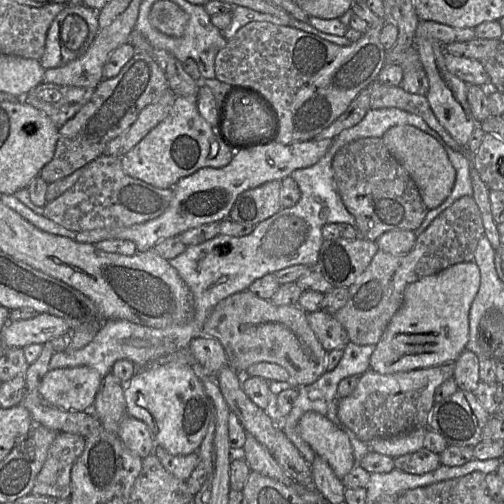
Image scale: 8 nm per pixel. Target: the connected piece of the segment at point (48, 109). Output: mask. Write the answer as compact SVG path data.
M41 83L23 101L43 111L60 128L90 101L95 89Z

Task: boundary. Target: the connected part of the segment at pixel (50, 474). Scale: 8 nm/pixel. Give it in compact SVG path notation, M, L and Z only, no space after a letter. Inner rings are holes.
M59 433L49 448L31 494L57 500L68 499L71 493L71 470L85 444L86 438L83 436Z

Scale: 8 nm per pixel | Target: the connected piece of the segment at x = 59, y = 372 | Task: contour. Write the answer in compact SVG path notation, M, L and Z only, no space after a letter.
M87 366L49 369L38 393L46 403L56 408L89 412L102 380L95 369Z

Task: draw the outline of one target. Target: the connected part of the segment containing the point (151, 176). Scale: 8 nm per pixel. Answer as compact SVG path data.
M177 96L169 114L138 144L121 157L123 171L156 188L174 188L183 177L205 167L221 168L236 151L199 113L197 96Z

